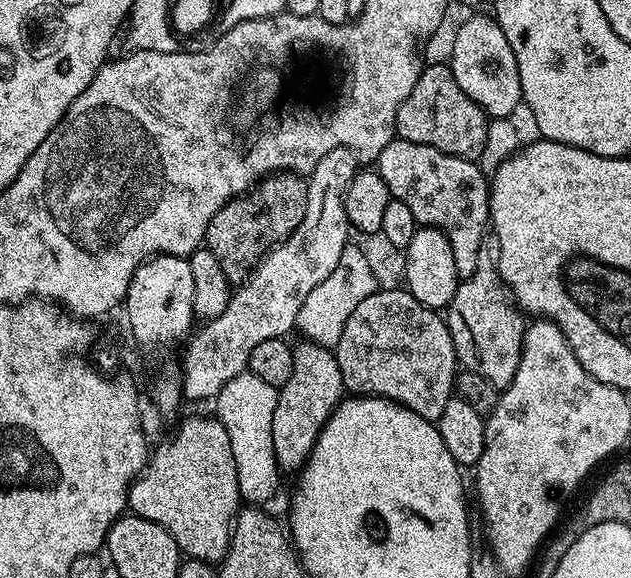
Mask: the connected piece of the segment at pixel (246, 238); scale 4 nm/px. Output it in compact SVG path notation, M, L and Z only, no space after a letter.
M279 171L250 187L244 195L236 195L211 217L205 230L204 246L215 253L230 284L244 283L253 274L254 267L303 221L303 213L307 213L308 188L308 182L300 174Z

